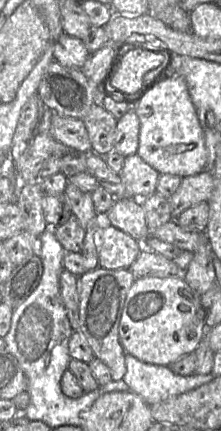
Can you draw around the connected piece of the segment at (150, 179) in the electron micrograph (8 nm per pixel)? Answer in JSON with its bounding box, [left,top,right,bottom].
[118,153,160,198]

